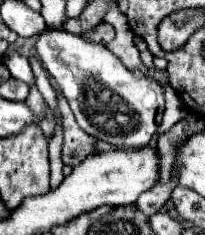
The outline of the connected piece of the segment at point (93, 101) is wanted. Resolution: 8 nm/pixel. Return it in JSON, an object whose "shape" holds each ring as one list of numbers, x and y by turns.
{"shape":[[64,29,42,31,36,41,36,53,42,67,70,103,78,125,86,133,116,147,148,145,164,111,164,93,154,79,134,77,132,71,128,71,104,45,92,43,82,35,74,35]]}

